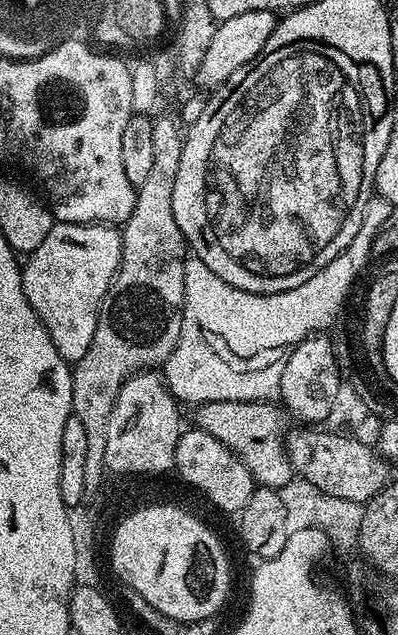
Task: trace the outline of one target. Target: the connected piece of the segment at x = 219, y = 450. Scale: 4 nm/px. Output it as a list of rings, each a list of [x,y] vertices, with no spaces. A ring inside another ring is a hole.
[[[197,429],[183,430],[178,438],[174,471],[188,486],[195,487],[208,502],[215,503],[222,511],[241,512],[256,486],[246,466],[229,449],[220,445],[216,437]]]

